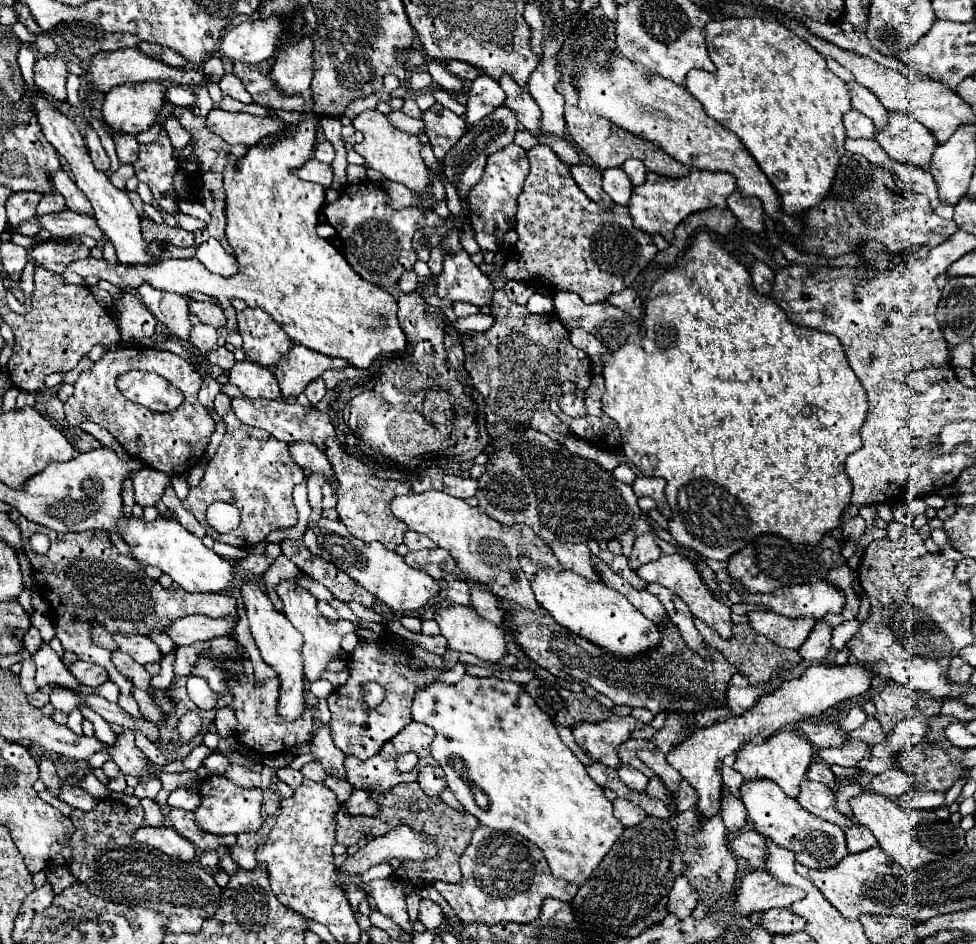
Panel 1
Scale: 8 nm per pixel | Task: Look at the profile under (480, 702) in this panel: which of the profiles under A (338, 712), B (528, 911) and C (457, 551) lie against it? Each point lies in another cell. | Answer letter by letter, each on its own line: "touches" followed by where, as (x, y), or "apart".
A: touches (413, 695)
B: touches (537, 846)
C: apart

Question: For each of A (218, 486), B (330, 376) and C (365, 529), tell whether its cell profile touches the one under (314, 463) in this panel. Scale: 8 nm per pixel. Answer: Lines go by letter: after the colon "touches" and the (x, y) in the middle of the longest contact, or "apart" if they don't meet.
A: touches (293, 459)
B: apart
C: touches (333, 470)

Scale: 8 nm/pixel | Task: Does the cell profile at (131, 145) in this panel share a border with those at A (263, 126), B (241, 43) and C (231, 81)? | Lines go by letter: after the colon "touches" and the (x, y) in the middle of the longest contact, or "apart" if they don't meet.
A: apart
B: apart
C: apart

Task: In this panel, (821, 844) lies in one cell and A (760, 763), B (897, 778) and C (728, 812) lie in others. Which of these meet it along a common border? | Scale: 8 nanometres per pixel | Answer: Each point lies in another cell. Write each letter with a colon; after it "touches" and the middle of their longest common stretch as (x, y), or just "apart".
A: touches (776, 783)
B: apart
C: touches (745, 809)

